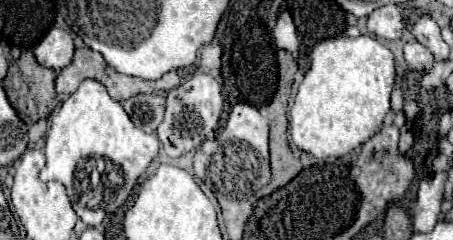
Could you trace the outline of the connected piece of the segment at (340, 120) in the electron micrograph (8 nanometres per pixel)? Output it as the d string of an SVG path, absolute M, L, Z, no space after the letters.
M334 37L320 41L310 53L310 71L300 83L294 107L290 109L290 135L298 149L318 157L342 157L360 147L372 133L378 133L384 115L390 111L390 93L394 89L394 57L392 51L374 37Z

